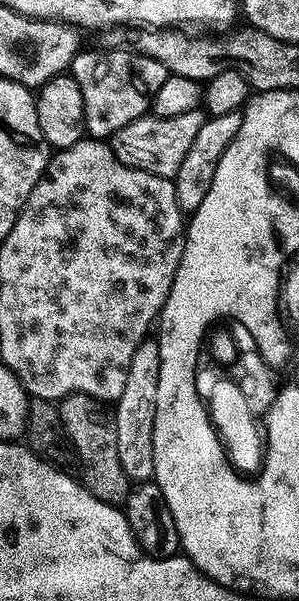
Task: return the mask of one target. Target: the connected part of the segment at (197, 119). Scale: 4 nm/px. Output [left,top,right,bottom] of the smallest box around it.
[109,108,205,178]

